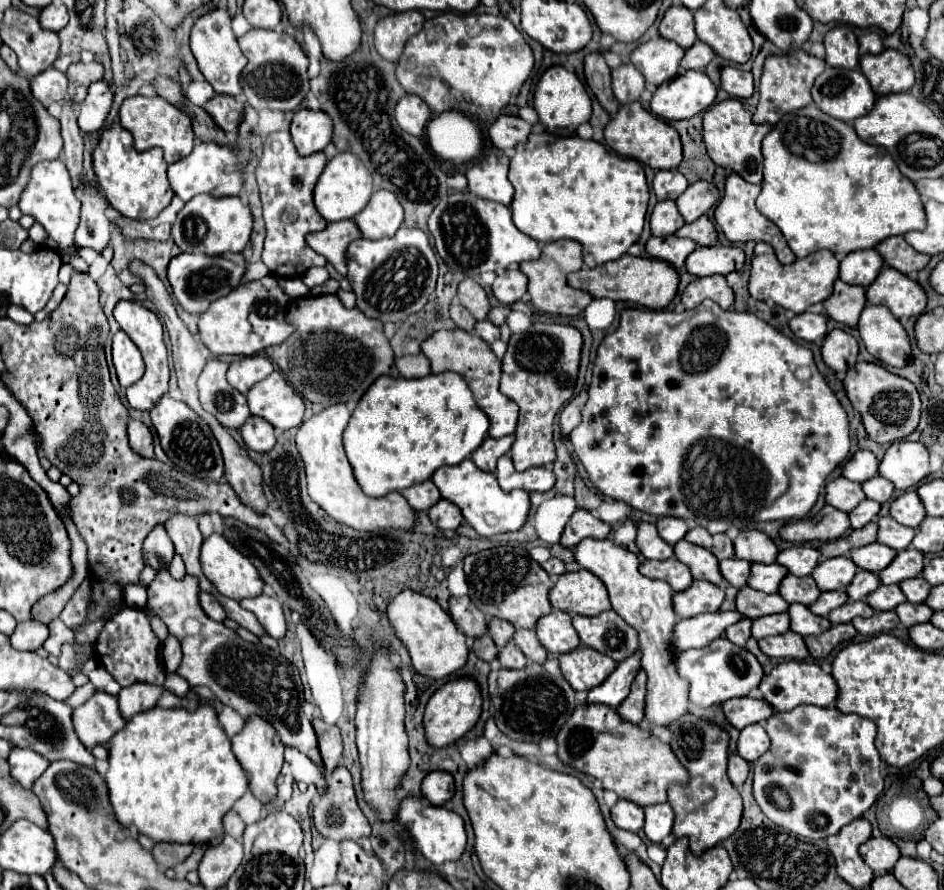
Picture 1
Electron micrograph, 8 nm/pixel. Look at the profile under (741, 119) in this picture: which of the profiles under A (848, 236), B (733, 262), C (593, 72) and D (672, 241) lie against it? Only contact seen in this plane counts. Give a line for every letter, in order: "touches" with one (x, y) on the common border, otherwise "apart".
A: touches (762, 155)
B: apart
C: apart
D: apart

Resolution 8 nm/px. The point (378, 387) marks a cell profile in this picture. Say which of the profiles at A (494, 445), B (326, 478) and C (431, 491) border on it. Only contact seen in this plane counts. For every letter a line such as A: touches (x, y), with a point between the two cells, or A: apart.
A: touches (477, 447)
B: touches (352, 468)
C: touches (415, 484)

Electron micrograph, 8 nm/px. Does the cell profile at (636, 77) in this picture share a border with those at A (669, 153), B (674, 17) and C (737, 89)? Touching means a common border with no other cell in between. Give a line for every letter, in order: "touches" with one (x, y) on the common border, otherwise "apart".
A: touches (629, 102)
B: apart
C: apart

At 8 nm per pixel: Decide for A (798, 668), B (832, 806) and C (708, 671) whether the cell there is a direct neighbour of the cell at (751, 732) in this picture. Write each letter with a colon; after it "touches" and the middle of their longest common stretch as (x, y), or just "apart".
A: apart
B: touches (769, 740)
C: apart

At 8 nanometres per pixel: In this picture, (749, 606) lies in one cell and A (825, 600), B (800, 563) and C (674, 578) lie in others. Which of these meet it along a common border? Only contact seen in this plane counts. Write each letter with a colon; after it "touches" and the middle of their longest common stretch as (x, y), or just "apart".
A: apart
B: apart
C: apart

